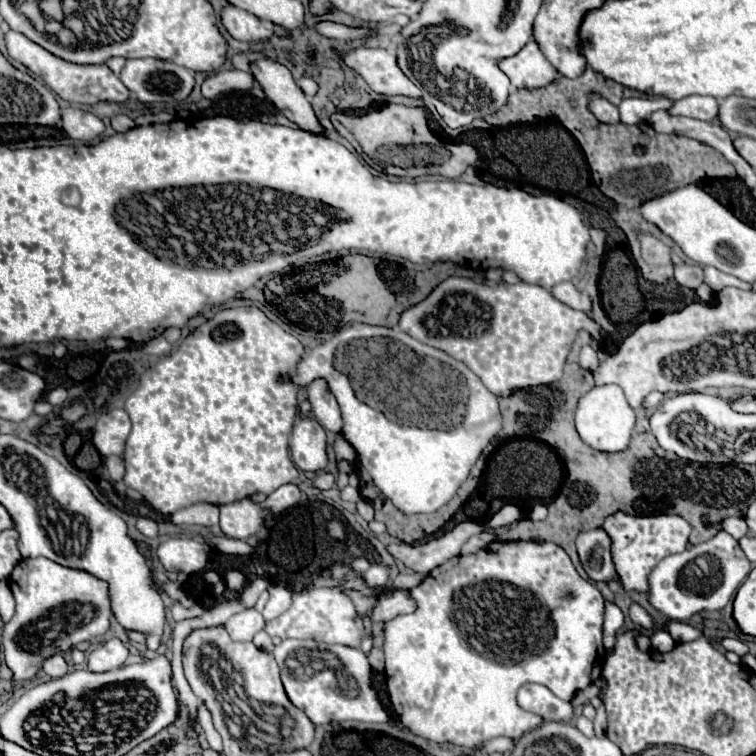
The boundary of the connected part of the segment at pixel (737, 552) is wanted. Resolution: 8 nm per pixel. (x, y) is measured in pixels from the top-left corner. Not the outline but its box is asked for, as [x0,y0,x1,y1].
[648,532,752,622]

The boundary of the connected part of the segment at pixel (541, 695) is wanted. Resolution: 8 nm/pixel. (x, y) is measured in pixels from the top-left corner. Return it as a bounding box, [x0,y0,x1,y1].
[518,684,574,722]

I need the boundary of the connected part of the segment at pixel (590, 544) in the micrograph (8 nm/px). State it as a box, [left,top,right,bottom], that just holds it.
[576,528,618,582]

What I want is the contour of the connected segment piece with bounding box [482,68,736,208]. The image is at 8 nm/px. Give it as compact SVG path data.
M586 68L586 72L576 80L558 76L554 82L538 90L512 90L506 106L502 106L502 110L494 114L486 114L486 118L482 120L492 126L510 126L518 122L536 122L548 116L556 116L582 146L592 180L600 188L600 192L626 208L640 208L650 198L658 198L662 194L668 194L670 190L696 184L702 178L736 176L734 166L720 152L692 138L676 134L656 134L648 124L608 126L598 122L588 110L588 92L592 90L610 100L610 94L614 94L614 90L624 90L624 86L602 78L602 74L598 74L596 70Z

